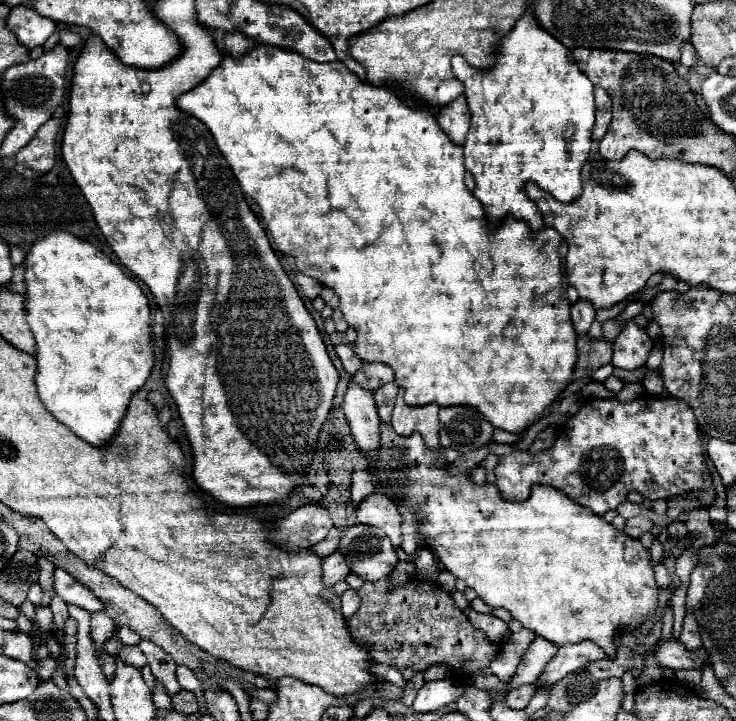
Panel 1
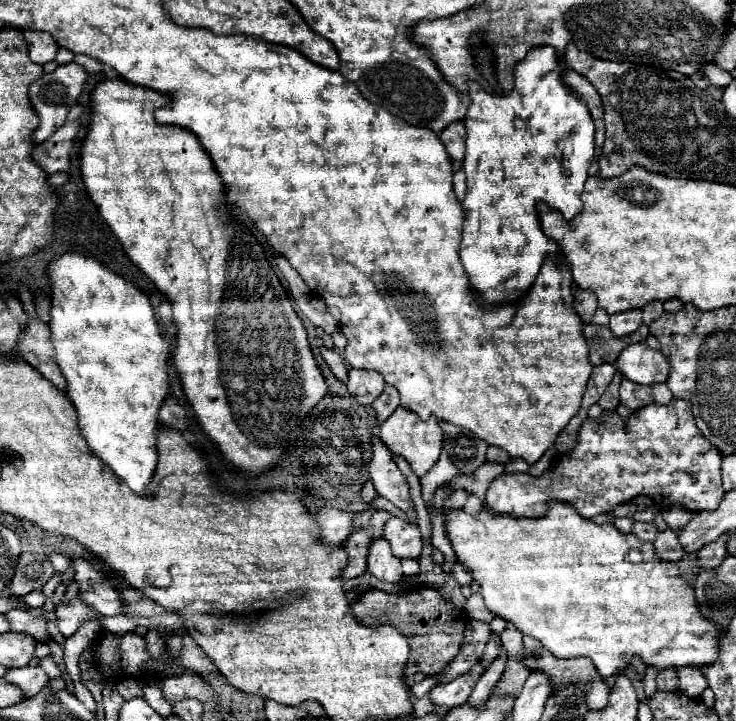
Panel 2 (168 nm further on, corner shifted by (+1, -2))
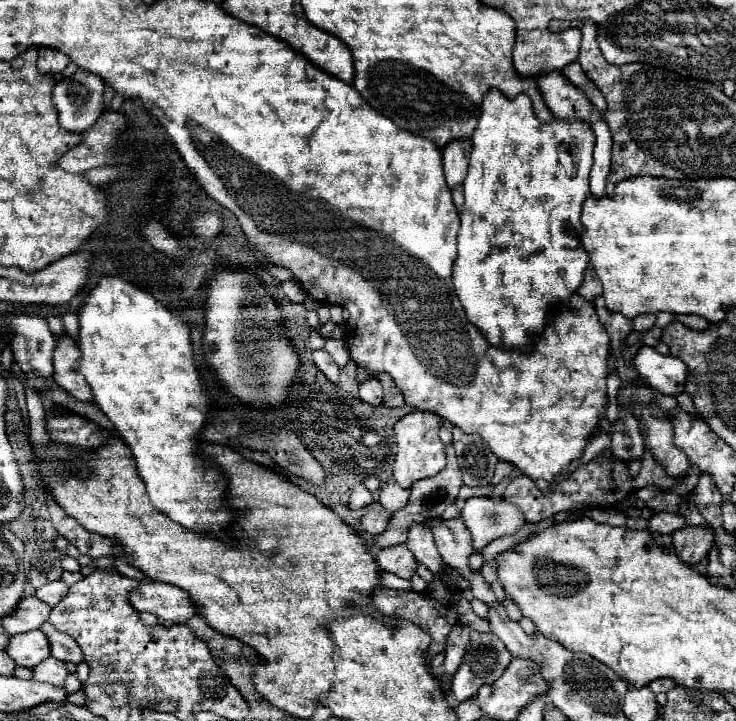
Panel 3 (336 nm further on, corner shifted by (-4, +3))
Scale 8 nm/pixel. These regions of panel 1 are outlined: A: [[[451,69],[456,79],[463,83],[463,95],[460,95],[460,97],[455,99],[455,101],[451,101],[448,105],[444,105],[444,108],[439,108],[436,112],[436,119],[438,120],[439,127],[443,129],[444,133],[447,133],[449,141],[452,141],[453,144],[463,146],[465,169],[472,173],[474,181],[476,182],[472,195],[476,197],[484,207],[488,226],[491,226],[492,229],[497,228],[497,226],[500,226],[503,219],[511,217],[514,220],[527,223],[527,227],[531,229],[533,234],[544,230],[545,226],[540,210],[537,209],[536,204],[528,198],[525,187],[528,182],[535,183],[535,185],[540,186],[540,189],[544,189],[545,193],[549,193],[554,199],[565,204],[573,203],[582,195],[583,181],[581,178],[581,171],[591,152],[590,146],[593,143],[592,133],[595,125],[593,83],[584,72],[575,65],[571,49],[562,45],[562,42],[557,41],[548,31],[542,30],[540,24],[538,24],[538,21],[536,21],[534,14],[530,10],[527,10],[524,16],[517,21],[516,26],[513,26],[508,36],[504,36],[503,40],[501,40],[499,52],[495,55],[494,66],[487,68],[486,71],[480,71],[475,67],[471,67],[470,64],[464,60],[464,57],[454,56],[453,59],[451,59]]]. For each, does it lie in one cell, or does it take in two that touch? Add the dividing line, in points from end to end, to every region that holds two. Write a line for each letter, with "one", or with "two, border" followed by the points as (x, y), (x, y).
A: two, border (463, 94), (469, 116), (468, 130), (465, 134), (463, 145)

